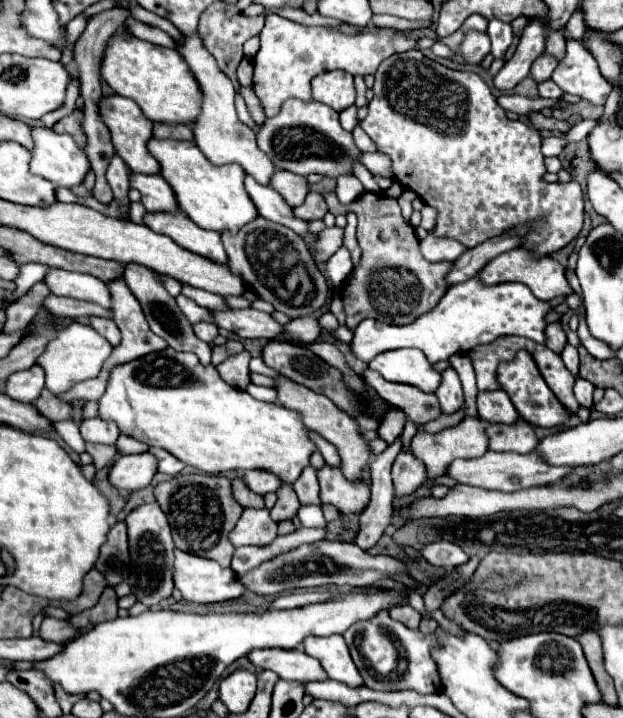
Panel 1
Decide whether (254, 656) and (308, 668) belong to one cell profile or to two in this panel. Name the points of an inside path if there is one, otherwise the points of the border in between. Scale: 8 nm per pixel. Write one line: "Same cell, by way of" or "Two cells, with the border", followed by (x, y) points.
Same cell, by way of (300, 660)

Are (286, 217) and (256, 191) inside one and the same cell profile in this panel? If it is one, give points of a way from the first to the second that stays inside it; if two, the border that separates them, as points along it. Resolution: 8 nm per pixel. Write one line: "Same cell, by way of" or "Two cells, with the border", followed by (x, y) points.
Same cell, by way of (279, 206)

